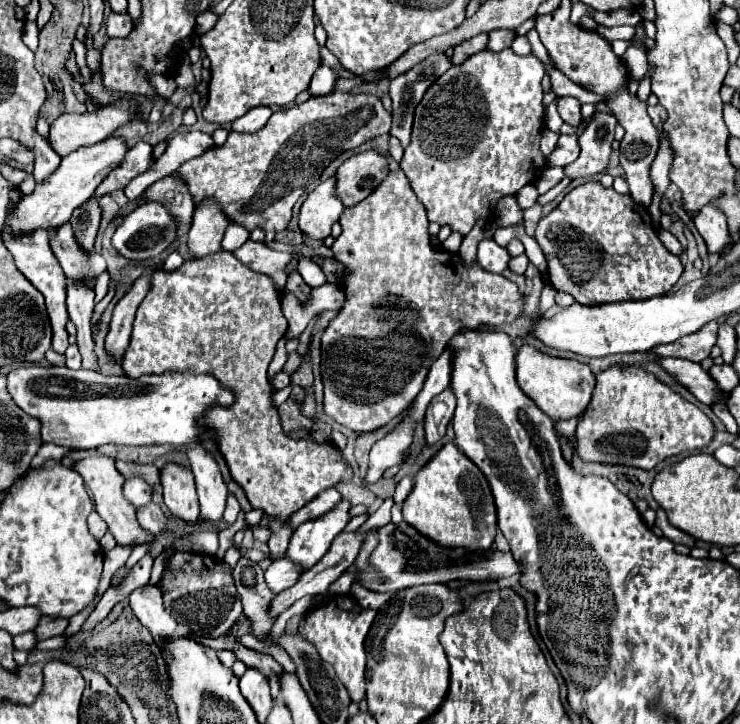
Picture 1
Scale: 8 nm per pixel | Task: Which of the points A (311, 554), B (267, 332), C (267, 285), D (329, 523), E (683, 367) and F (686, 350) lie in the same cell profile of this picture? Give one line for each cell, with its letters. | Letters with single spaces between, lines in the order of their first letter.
A D
B C
E
F

